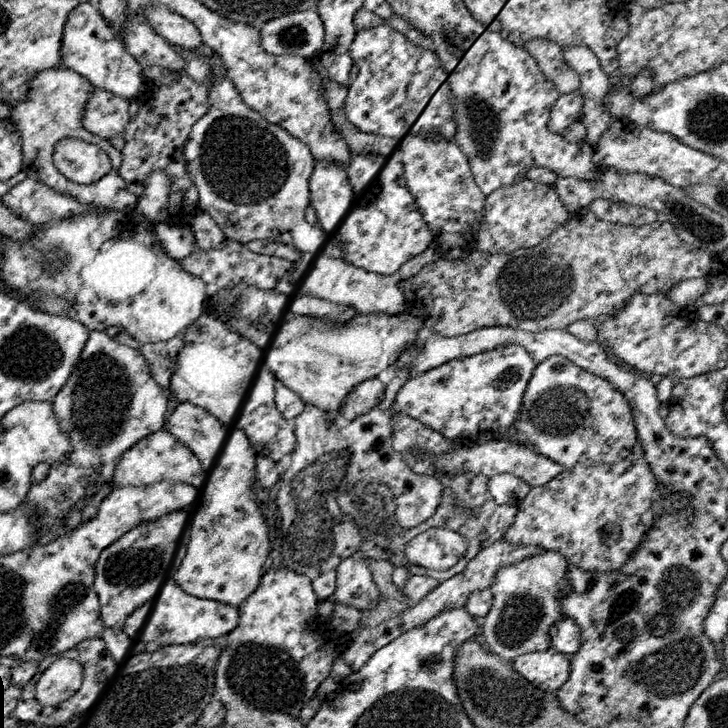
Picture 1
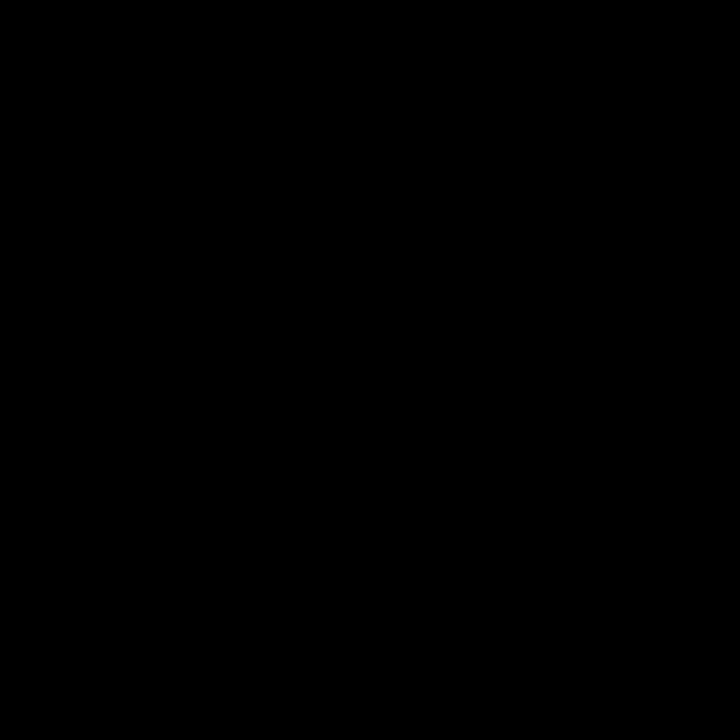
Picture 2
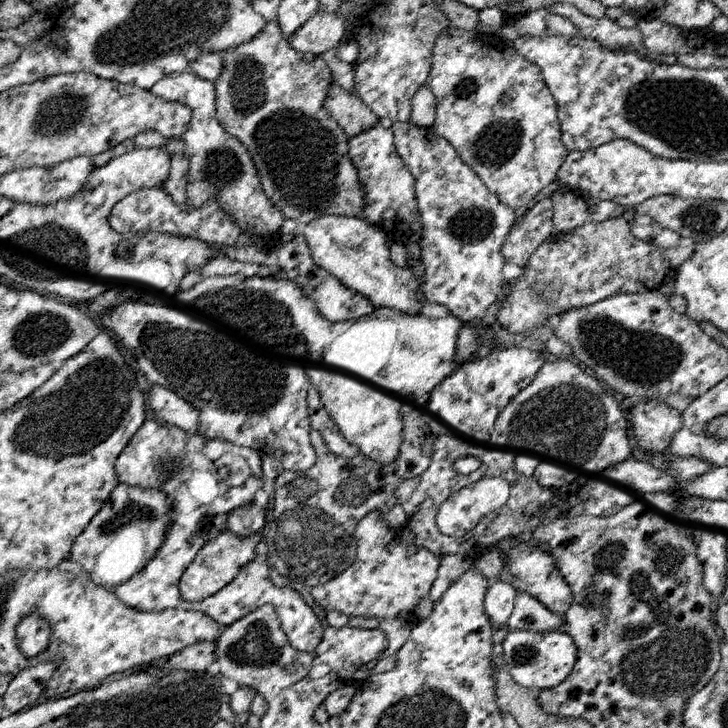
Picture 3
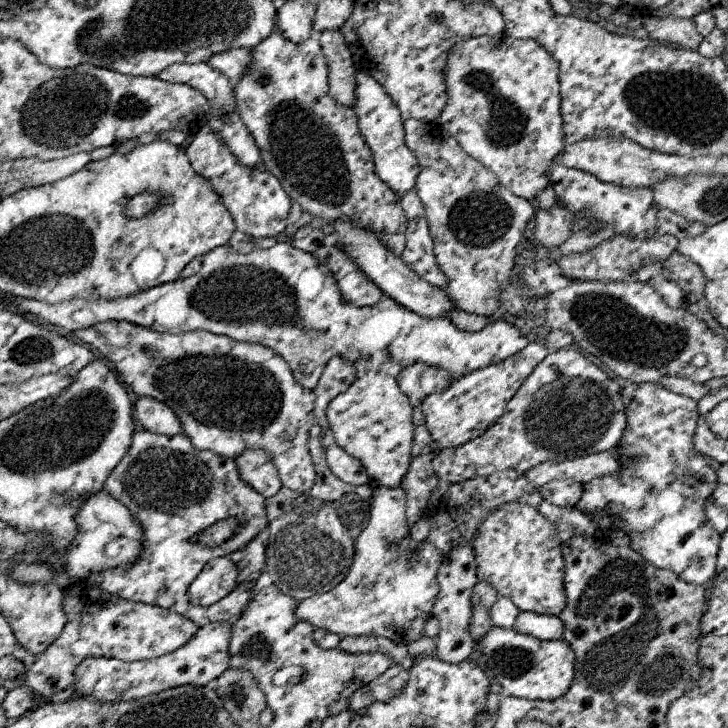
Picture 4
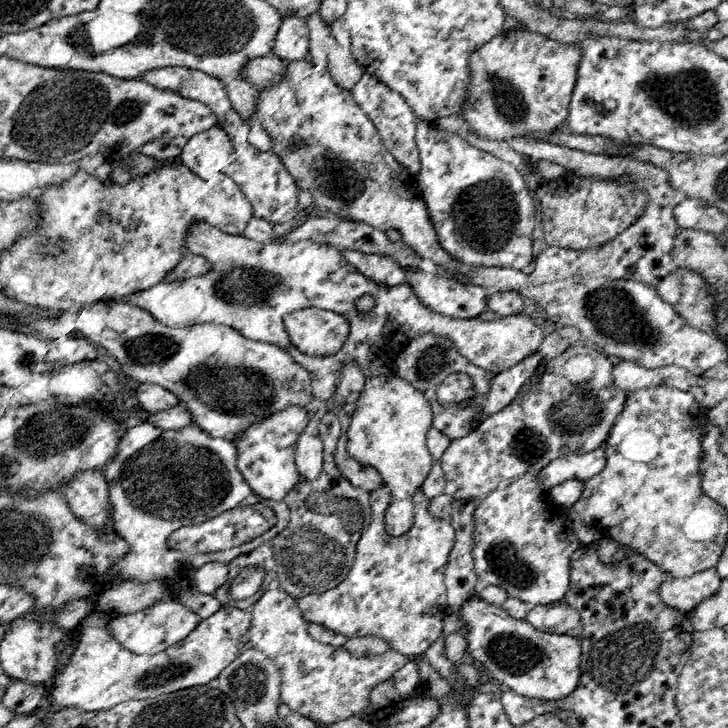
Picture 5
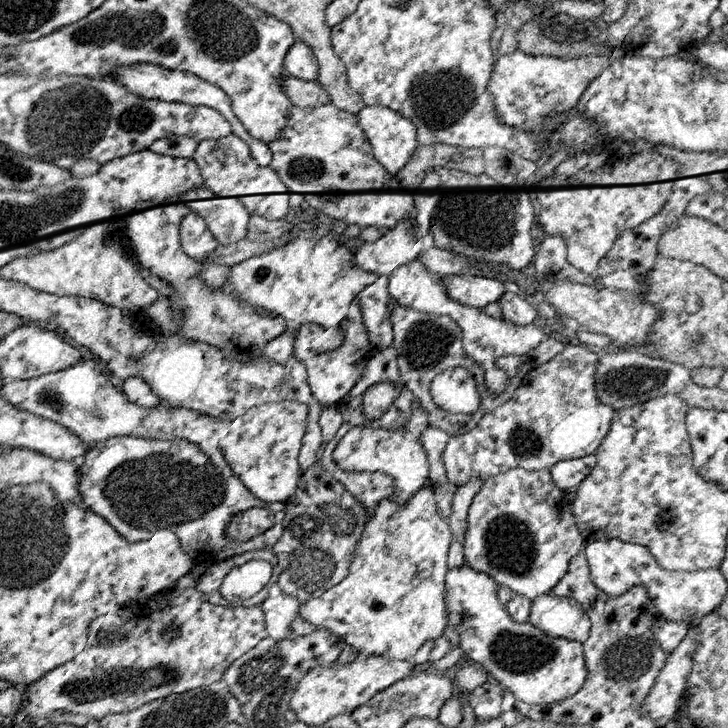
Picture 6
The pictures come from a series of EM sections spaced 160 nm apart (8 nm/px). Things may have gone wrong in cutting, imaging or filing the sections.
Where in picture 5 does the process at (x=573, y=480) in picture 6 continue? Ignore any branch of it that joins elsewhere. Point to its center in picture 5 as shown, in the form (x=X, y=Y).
(x=570, y=467)

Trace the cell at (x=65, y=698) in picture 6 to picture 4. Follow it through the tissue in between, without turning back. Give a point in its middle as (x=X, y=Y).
(x=203, y=659)

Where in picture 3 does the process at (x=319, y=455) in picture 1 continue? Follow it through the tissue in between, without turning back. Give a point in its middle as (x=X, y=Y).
(x=311, y=538)

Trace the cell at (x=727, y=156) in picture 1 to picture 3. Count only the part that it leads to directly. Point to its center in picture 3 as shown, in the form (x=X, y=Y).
(x=717, y=114)

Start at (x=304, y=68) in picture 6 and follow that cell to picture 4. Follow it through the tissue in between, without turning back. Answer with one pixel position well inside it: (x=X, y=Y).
(x=294, y=17)

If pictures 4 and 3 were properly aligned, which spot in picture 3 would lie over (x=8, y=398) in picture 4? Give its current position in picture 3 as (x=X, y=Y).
(x=14, y=384)

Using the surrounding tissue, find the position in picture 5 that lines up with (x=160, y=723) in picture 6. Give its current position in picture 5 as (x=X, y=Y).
(x=161, y=724)

